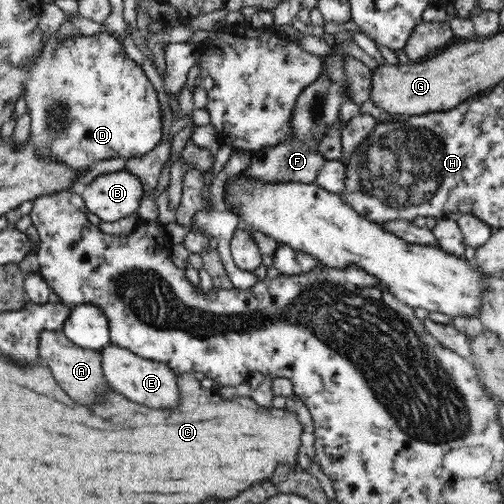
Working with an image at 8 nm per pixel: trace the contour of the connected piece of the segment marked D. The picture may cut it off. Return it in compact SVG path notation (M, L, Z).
M41 32L37 39L33 40L33 60L30 62L30 70L26 72L26 85L23 88L25 93L25 100L27 100L27 110L30 113L30 134L32 134L32 142L36 144L36 150L40 154L44 154L46 159L56 159L60 163L68 165L68 167L74 169L74 171L87 172L98 160L106 160L108 158L116 158L121 156L124 158L138 158L148 154L156 145L160 142L162 138L161 131L161 118L160 118L160 105L158 102L158 96L156 95L156 90L150 80L144 75L142 67L136 65L134 61L128 59L128 55L124 53L124 46L116 40L116 37L109 35L108 33L96 33L93 36L85 36L80 34L80 36L74 36L74 38L59 38L57 33L54 32L49 40L42 44Z

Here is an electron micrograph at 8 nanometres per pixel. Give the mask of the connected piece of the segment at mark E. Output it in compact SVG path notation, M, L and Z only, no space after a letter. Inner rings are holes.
M113 344L102 348L99 352L106 381L116 392L124 394L128 400L144 404L148 408L176 408L180 404L177 374L168 365L136 356L126 348Z

